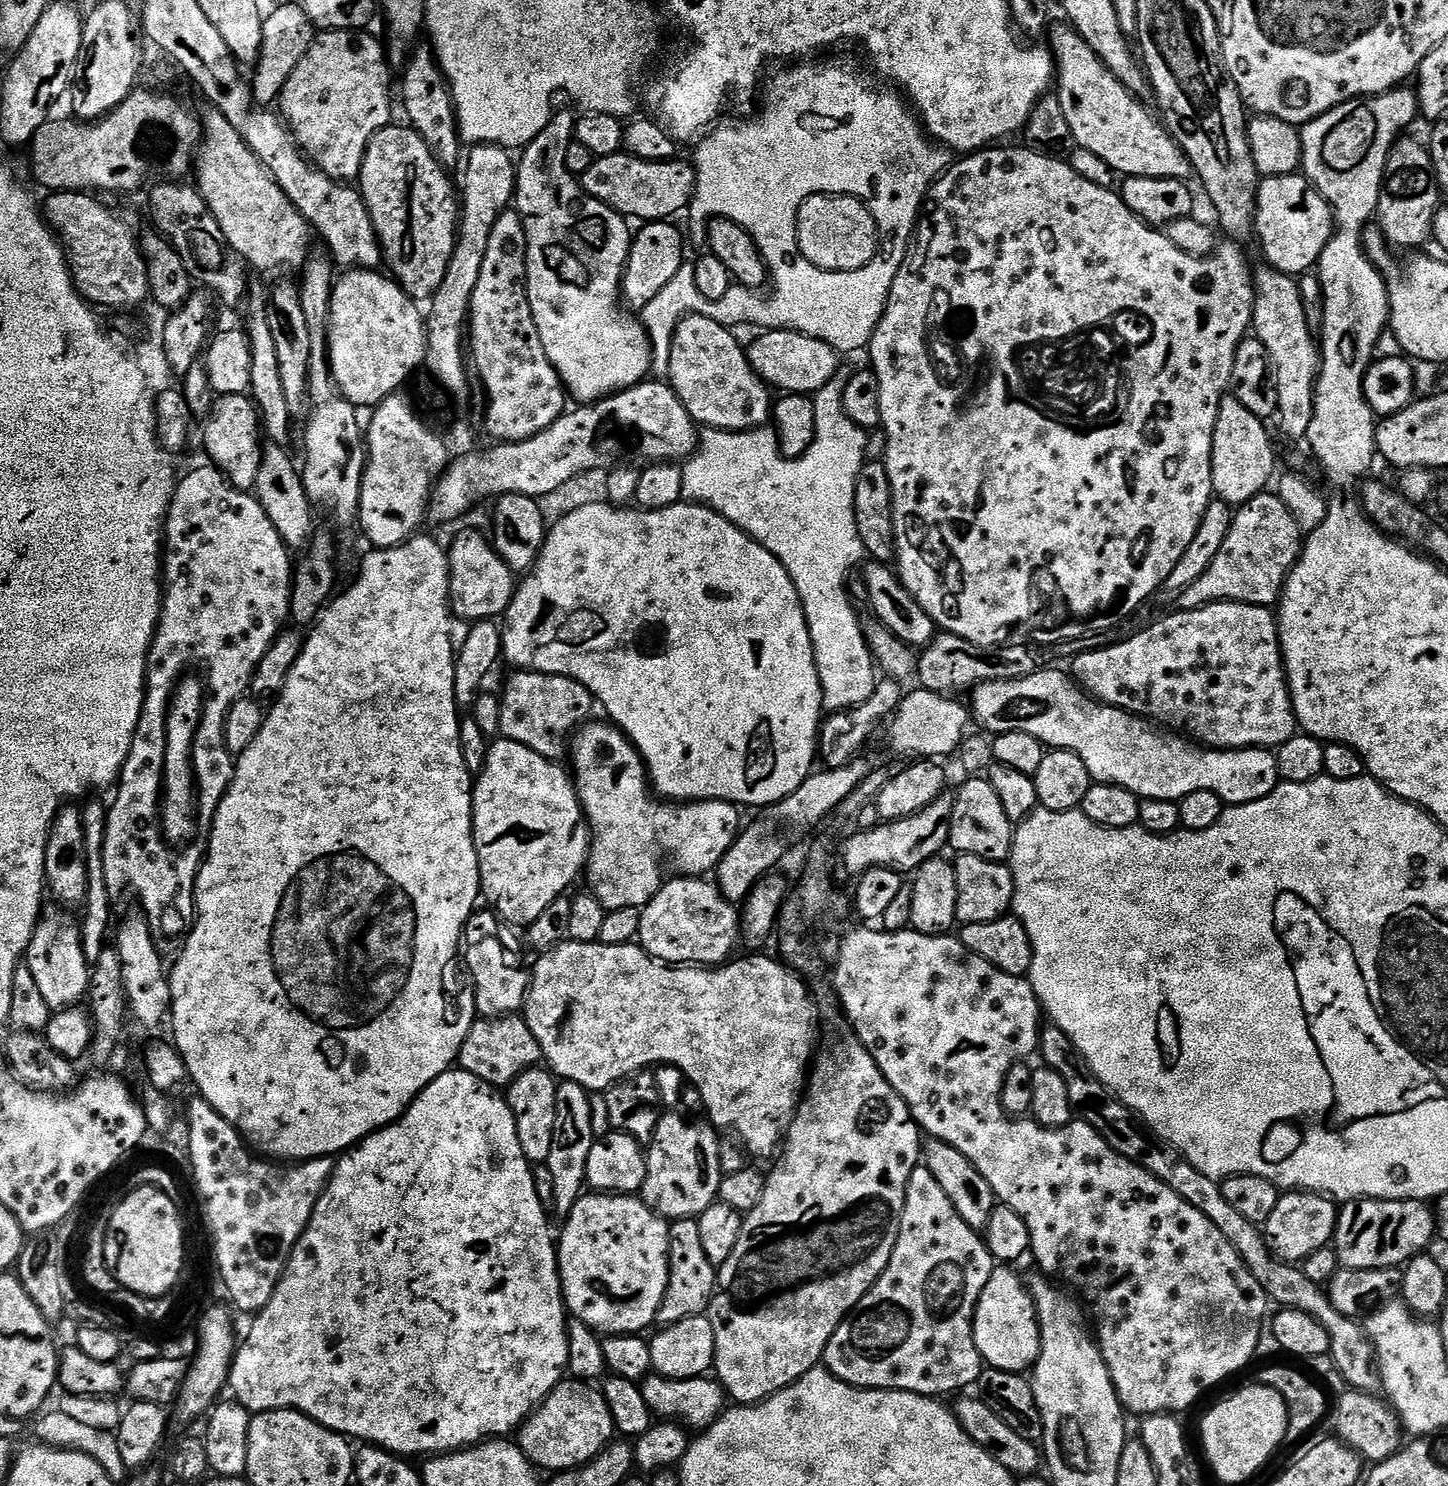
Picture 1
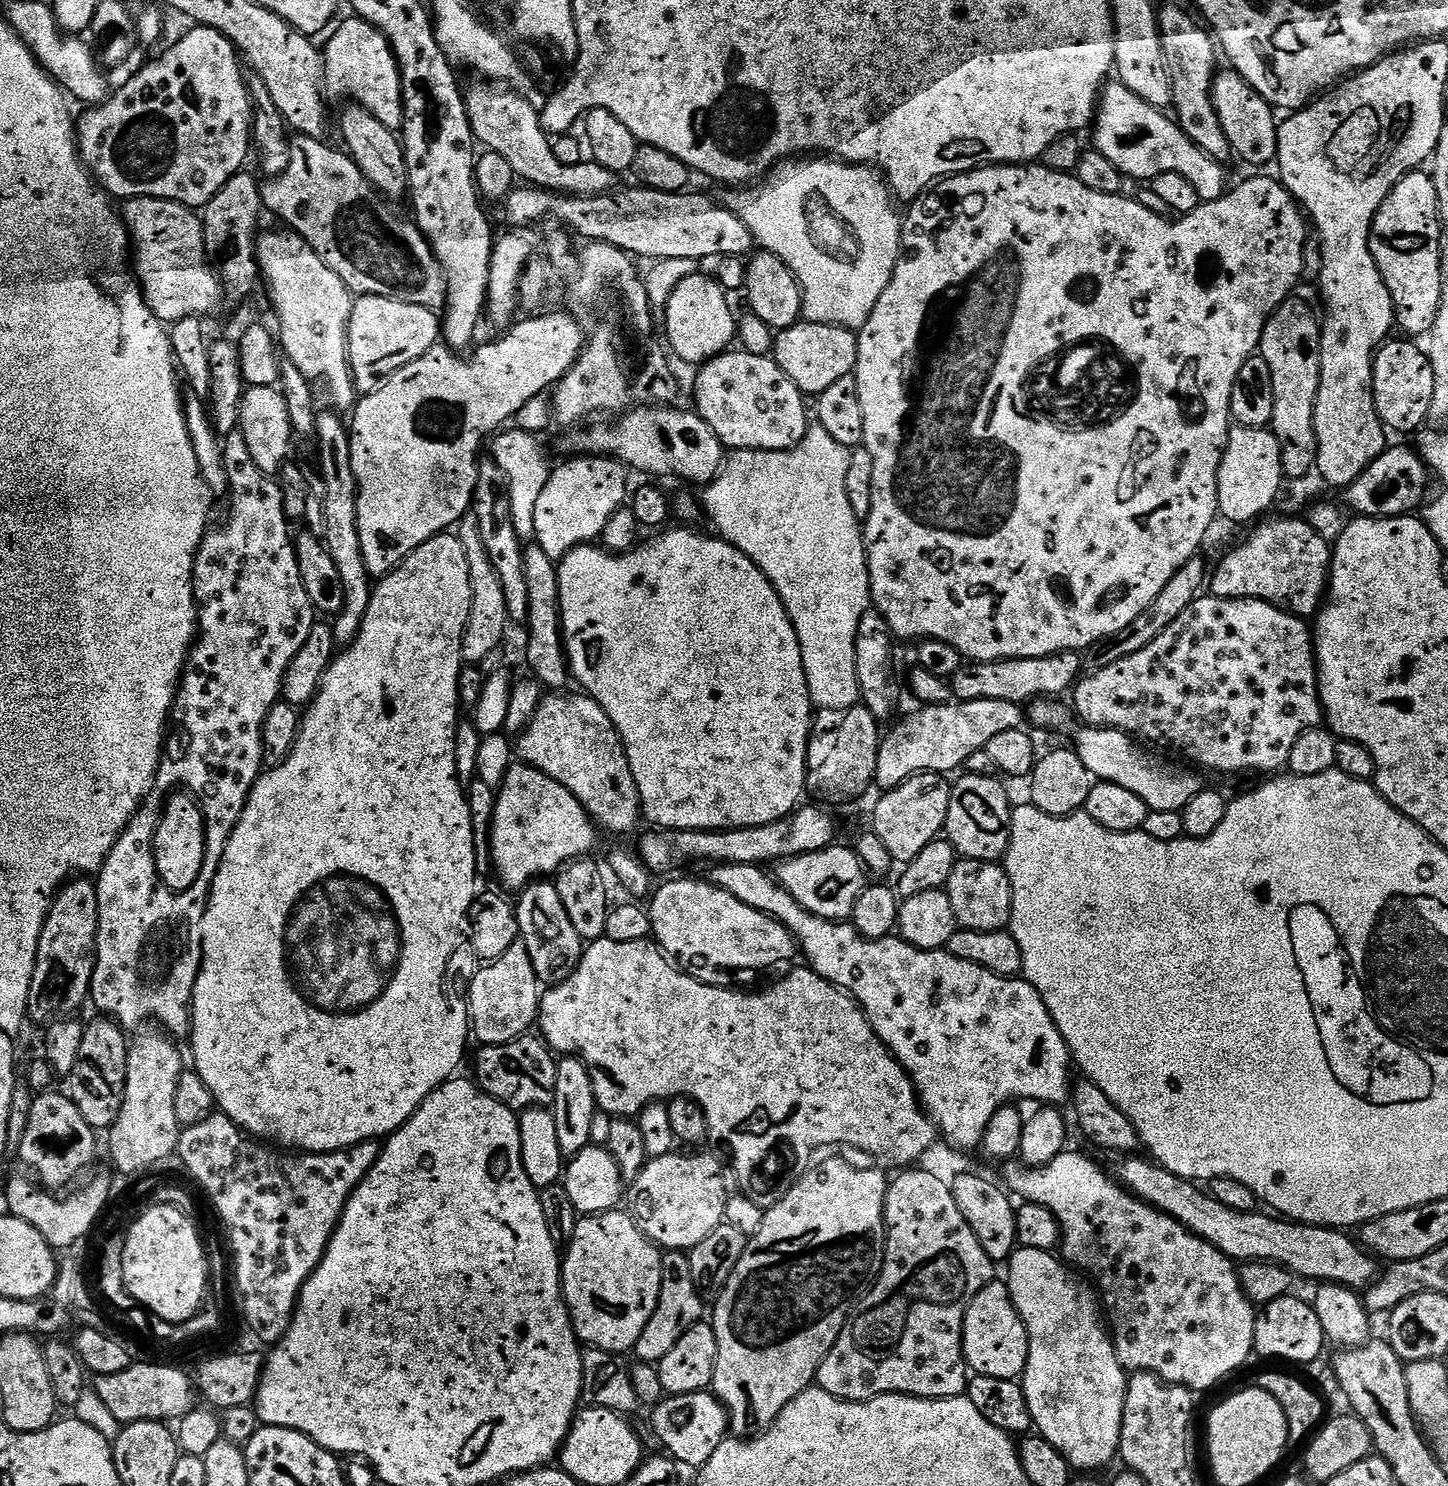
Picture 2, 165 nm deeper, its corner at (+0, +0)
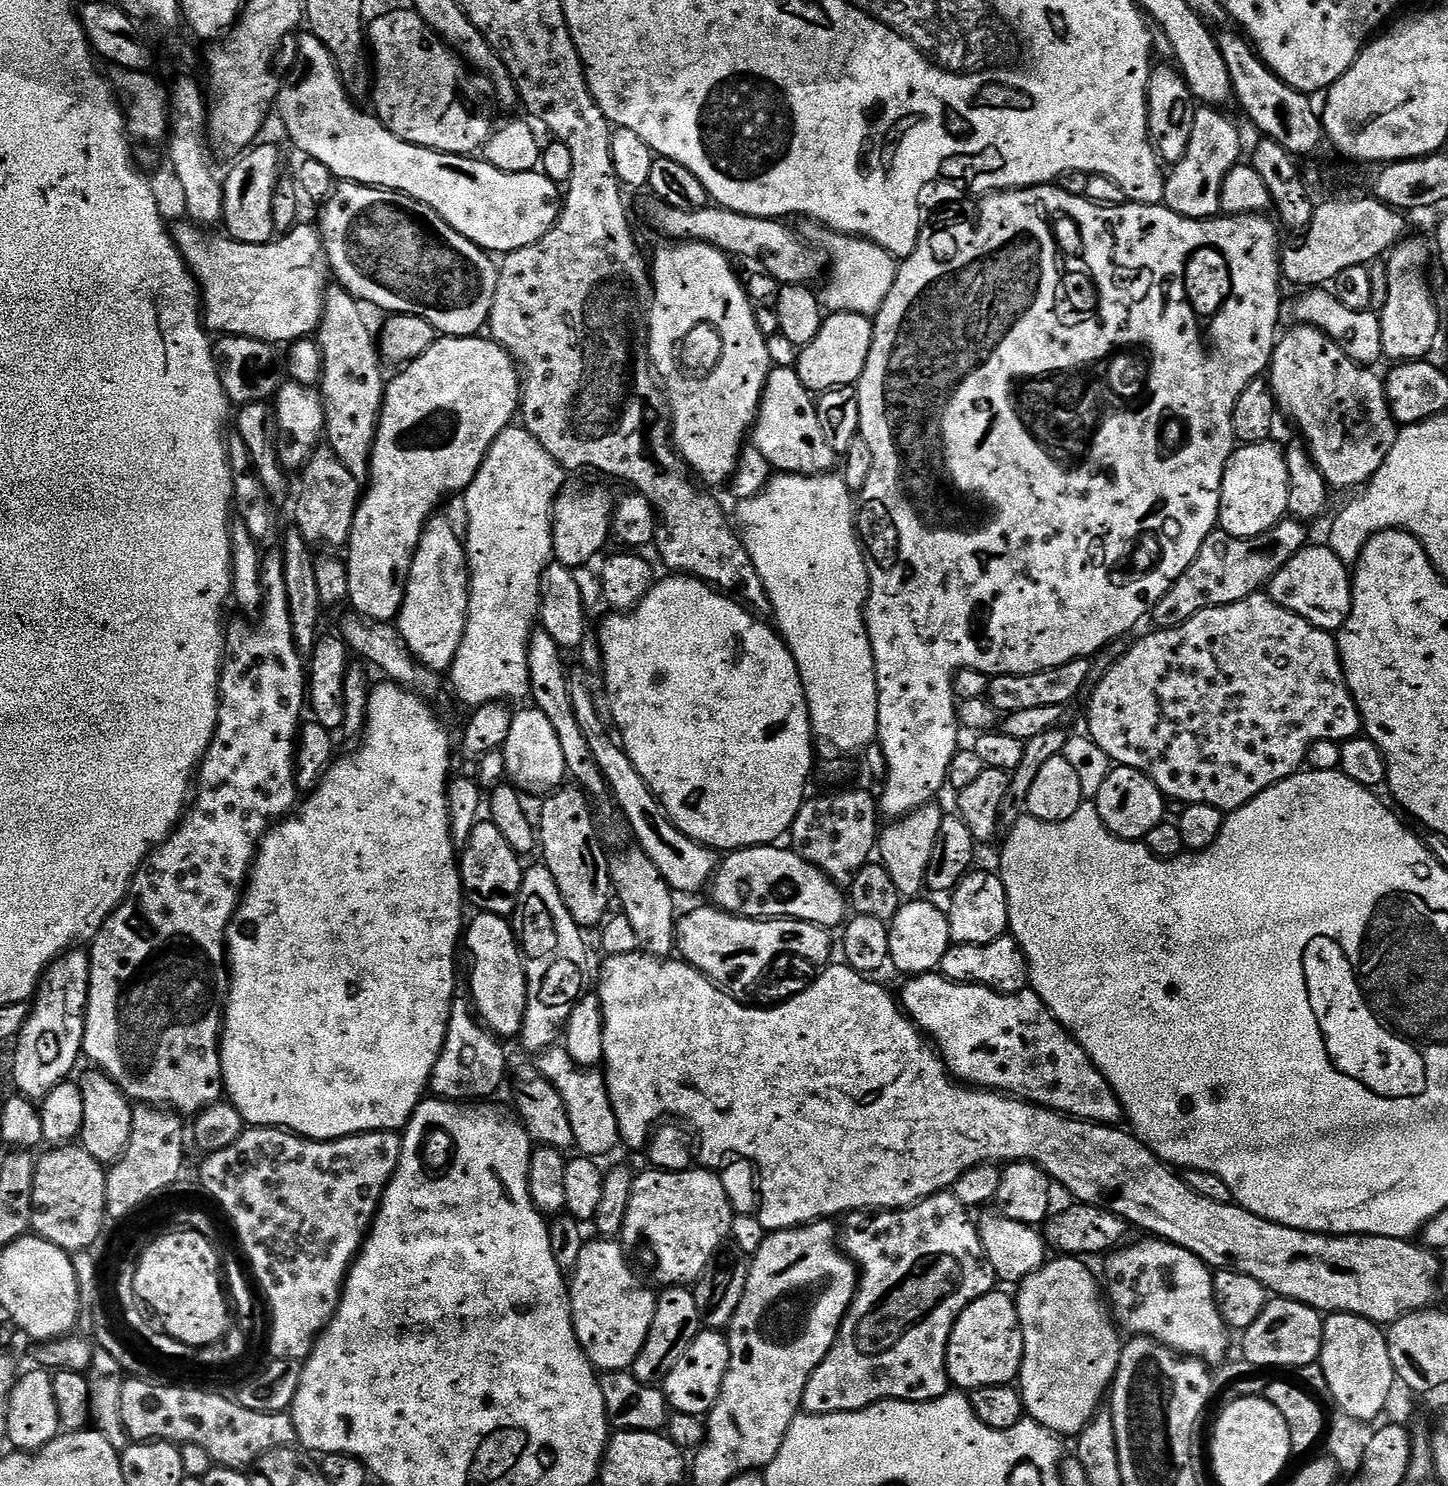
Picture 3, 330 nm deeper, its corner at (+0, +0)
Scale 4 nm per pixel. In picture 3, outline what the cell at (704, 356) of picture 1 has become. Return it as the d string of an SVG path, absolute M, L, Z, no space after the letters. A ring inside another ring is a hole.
M773 367L756 412L756 423L750 429L750 444L766 458L769 469L794 476L821 476L837 467L838 453L826 442L818 423L813 393L802 382L795 367Z

